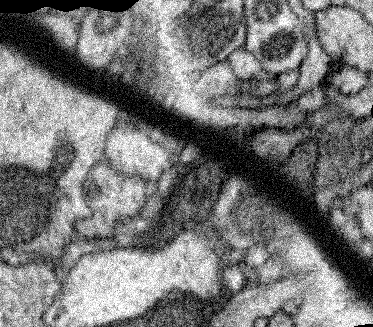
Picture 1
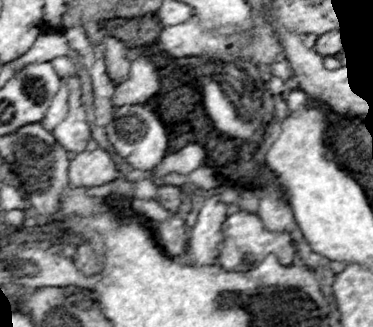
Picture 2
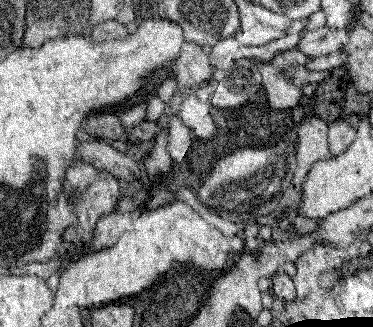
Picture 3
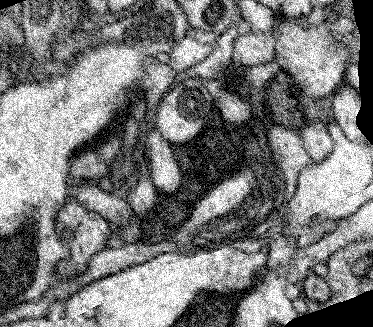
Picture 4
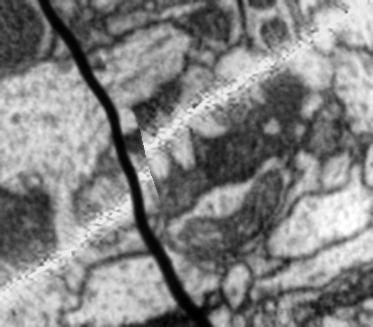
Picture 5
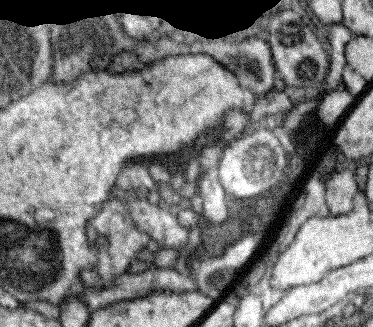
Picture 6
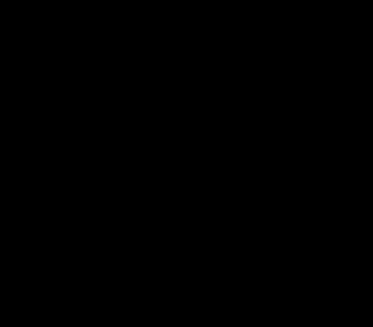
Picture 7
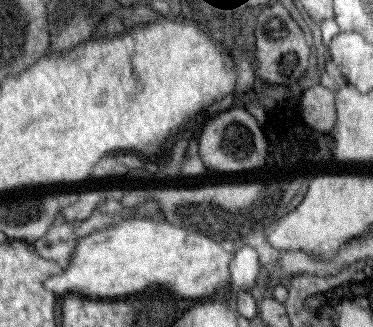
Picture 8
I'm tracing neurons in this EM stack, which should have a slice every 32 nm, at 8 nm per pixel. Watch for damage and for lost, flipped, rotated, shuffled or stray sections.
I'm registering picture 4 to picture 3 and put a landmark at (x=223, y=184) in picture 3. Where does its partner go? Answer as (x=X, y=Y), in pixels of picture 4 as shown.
(x=207, y=222)

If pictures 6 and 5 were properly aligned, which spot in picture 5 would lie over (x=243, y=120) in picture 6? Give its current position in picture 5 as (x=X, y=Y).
(x=204, y=79)

